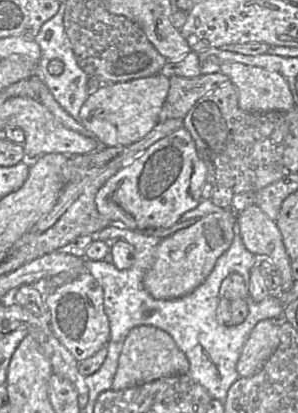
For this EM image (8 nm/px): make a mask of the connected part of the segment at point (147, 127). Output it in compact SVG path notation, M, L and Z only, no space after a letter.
M161 74L114 84L103 84L90 93L80 110L80 122L101 147L128 146L145 137L159 122L159 114L169 91L169 78Z

